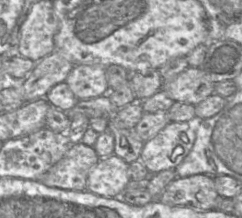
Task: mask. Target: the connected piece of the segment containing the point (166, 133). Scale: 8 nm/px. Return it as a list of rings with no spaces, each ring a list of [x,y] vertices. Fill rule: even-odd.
[[[170,122],[157,135],[144,142],[140,161],[150,174],[175,169],[188,155],[196,139],[193,122]]]

